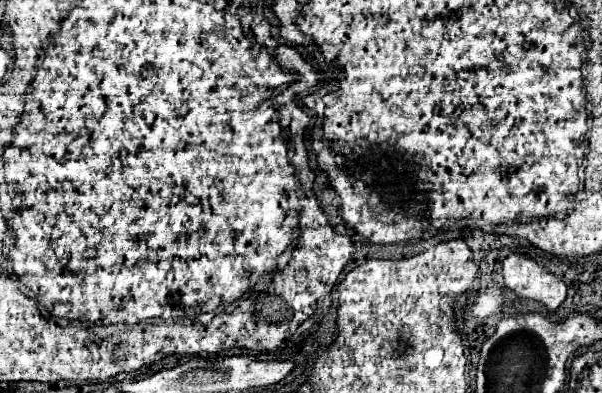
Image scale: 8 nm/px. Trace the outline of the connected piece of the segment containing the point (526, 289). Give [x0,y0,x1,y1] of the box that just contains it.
[503,253,565,311]

